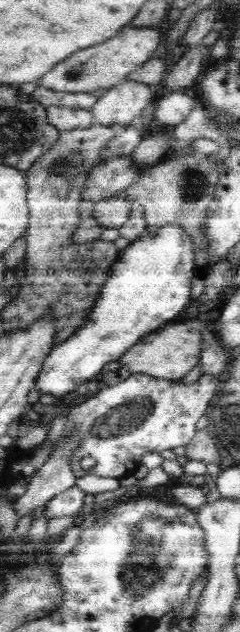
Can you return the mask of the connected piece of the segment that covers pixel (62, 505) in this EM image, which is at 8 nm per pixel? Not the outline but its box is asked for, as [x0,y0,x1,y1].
[45,486,88,523]

